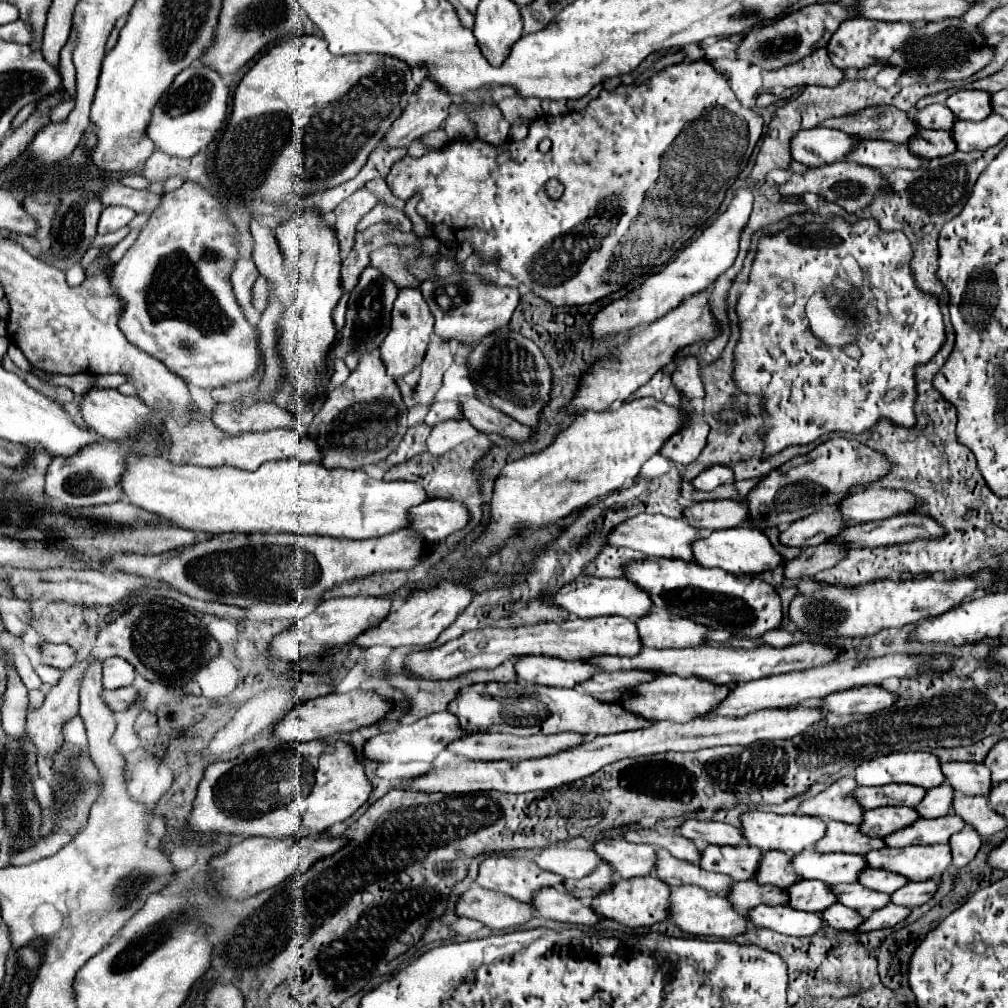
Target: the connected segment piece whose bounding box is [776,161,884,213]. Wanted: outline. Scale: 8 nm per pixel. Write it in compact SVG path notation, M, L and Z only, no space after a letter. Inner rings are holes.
M842 161L842 163L824 165L824 167L812 167L812 169L806 169L804 173L794 173L794 171L788 169L788 179L784 183L776 185L776 189L782 197L816 193L816 195L824 197L826 201L842 205L848 213L856 213L872 201L872 195L882 185L884 185L884 179L880 177L880 171L874 171L870 167L864 167L864 165L858 165L858 163L852 163L852 161Z

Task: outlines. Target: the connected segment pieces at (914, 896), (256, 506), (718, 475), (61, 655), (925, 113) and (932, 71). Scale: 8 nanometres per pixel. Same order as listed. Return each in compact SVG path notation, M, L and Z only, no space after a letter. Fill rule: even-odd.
M928 879L924 883L906 883L904 887L900 887L898 891L894 891L890 895L890 903L912 909L912 907L926 903L934 895L936 889L938 889L938 885L932 879Z
M128 455L122 479L124 501L156 513L178 527L206 533L296 533L296 535L328 535L344 539L372 539L408 527L408 509L426 501L426 493L418 483L382 481L368 477L362 469L326 469L320 463L300 463L300 459L284 459L260 465L256 471L236 467L194 467L172 465L166 457Z
M716 465L716 467L708 467L696 479L692 479L692 485L698 491L714 491L718 485L724 485L728 479L732 479L732 469L724 465Z
M42 643L40 647L40 659L46 665L58 667L58 669L68 669L76 663L76 653L68 645L54 645L54 643Z
M928 105L924 109L918 109L918 113L914 115L914 121L918 127L924 127L924 129L950 131L956 123L956 117L946 105Z
M846 19L832 39L828 41L828 57L838 69L860 69L868 67L872 63L892 63L906 67L908 71L918 71L926 79L966 79L974 73L978 73L982 67L986 67L992 61L994 49L984 45L984 37L980 35L976 25L966 25L962 19L944 19L936 23L928 23L924 27L908 25L908 23L884 23L884 21L870 21L870 19Z

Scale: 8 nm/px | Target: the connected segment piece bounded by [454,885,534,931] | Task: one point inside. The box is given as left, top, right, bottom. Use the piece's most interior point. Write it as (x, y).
(498, 912)

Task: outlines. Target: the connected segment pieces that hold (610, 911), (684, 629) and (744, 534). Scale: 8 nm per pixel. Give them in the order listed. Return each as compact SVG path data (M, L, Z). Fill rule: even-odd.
M642 875L642 877L632 877L632 879L618 879L612 883L612 887L596 899L592 899L592 909L598 915L604 915L606 919L614 919L626 927L650 927L656 921L666 921L668 919L668 897L670 889L664 881L656 879L654 875Z
M668 611L650 613L636 619L636 629L644 647L654 649L682 649L704 645L704 627L684 619L680 615L670 615Z
M732 527L724 531L712 531L702 539L696 539L692 543L692 555L694 561L702 567L722 567L728 573L734 575L752 575L762 571L774 571L782 565L782 557L774 551L774 547L768 543L766 535L760 529L752 527Z

